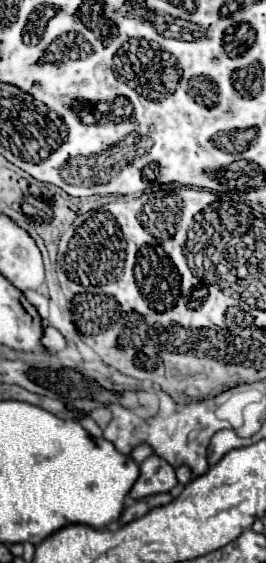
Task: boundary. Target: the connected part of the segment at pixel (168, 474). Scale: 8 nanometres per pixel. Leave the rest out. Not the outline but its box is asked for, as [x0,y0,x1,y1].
[130,455,178,499]

